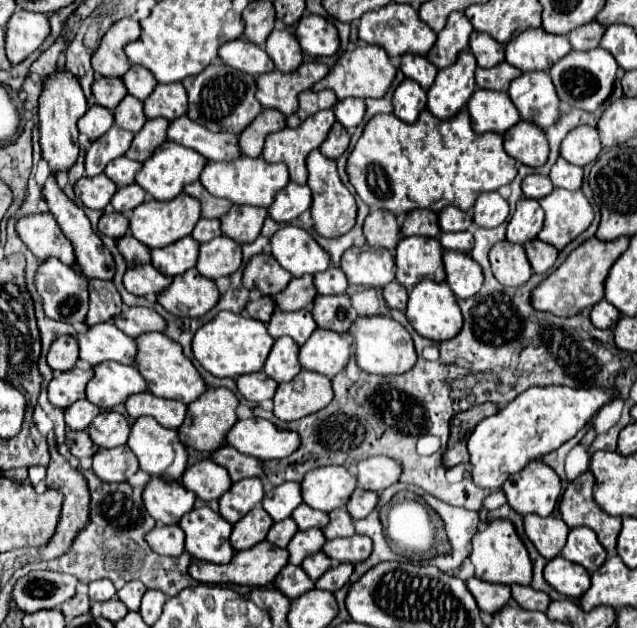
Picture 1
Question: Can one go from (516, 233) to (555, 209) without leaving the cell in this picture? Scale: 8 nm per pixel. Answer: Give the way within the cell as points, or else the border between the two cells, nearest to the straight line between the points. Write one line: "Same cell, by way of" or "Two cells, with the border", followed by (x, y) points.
Two cells, with the border (538, 237), (538, 234), (542, 231), (545, 220), (545, 212), (544, 210), (542, 210), (539, 201)

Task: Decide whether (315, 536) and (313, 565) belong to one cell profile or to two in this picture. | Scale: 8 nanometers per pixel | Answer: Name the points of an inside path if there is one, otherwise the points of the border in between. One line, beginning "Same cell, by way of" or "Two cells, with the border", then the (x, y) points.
Two cells, with the border (301, 566), (302, 562), (308, 556), (317, 554), (318, 552), (322, 551)

